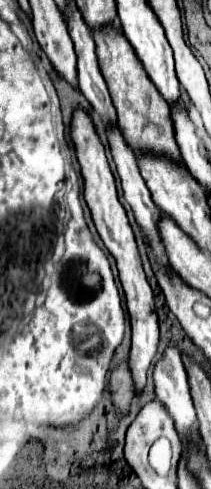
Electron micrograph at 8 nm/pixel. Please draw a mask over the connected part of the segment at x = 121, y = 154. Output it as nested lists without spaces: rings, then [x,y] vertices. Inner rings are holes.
[[[108,129],[108,141],[110,141],[110,151],[114,157],[114,163],[118,167],[124,199],[130,203],[134,217],[136,217],[136,223],[142,227],[142,231],[150,239],[150,245],[154,247],[158,261],[168,265],[168,257],[166,257],[164,245],[160,241],[158,227],[156,227],[156,223],[160,219],[160,211],[154,205],[152,195],[150,195],[144,179],[140,177],[136,157],[132,157],[128,143],[124,141],[124,137],[120,137],[120,129]]]

